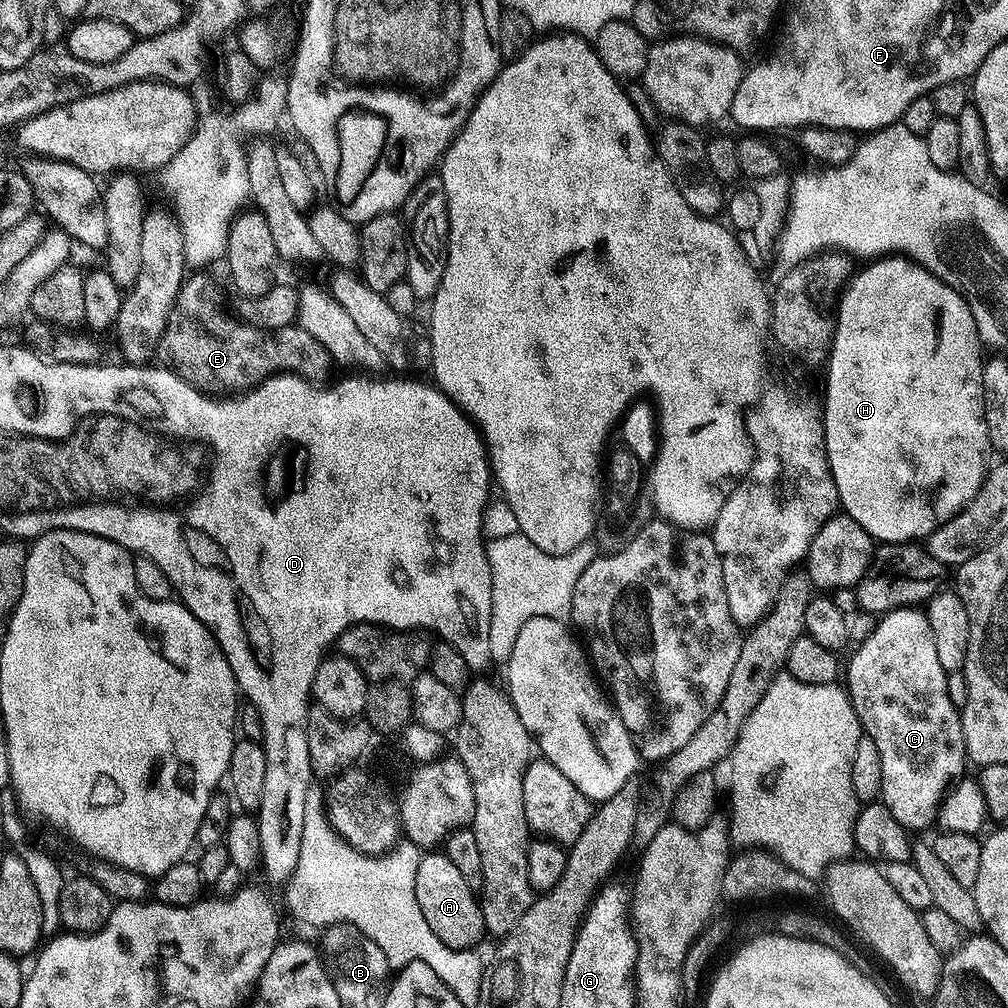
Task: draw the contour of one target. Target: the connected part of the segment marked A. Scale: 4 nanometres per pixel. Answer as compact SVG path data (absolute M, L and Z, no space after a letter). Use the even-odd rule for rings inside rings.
M432 850L421 855L418 874L414 878L414 894L418 894L418 906L422 906L422 918L426 918L430 930L434 930L434 934L438 934L438 938L456 952L475 949L476 943L486 936L477 893L468 885L466 878L462 878L462 870L458 870L443 851Z

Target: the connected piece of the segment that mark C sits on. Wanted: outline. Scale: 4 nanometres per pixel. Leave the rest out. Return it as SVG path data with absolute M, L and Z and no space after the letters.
M905 606L895 608L892 612L885 612L877 620L880 621L877 622L876 629L857 646L856 653L848 662L846 691L860 719L863 735L869 736L874 742L874 746L878 746L878 754L882 754L882 790L880 791L882 803L889 808L894 818L907 830L928 828L931 824L935 825L937 823L940 803L948 789L952 787L954 782L959 781L965 775L964 764L966 765L966 757L964 755L964 735L962 734L962 722L960 721L960 708L953 704L950 700L950 694L947 693L949 673L944 672L942 662L938 662L938 650L934 646L934 634L930 630L927 615L919 607Z

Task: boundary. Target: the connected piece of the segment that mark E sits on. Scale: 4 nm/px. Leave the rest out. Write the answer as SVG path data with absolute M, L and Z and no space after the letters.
M200 274L192 275L180 287L166 330L156 347L156 356L163 367L205 394L232 394L247 389L250 382L277 374L303 376L313 382L327 381L324 379L328 371L334 368L333 358L317 338L299 326L265 332L263 328L251 328L231 315L224 316L219 302L208 293L207 282Z

